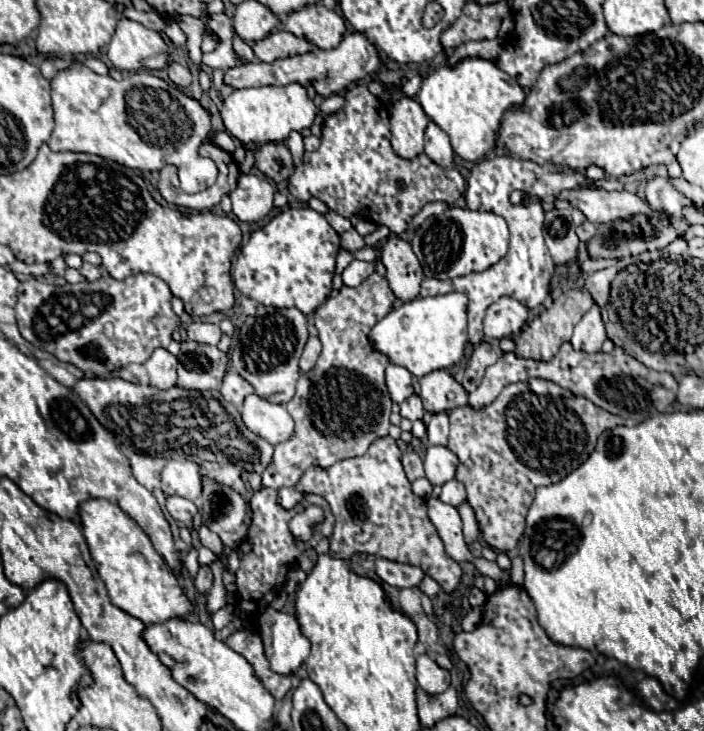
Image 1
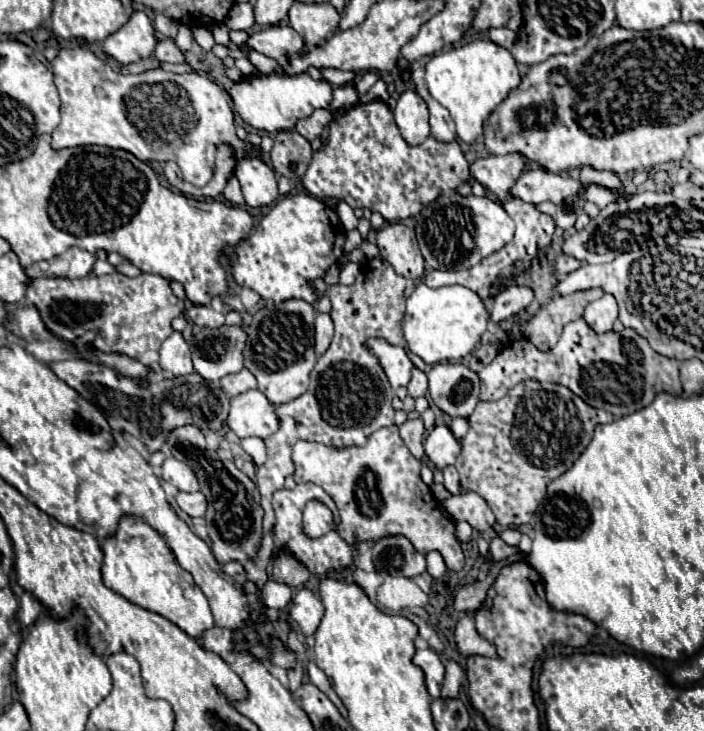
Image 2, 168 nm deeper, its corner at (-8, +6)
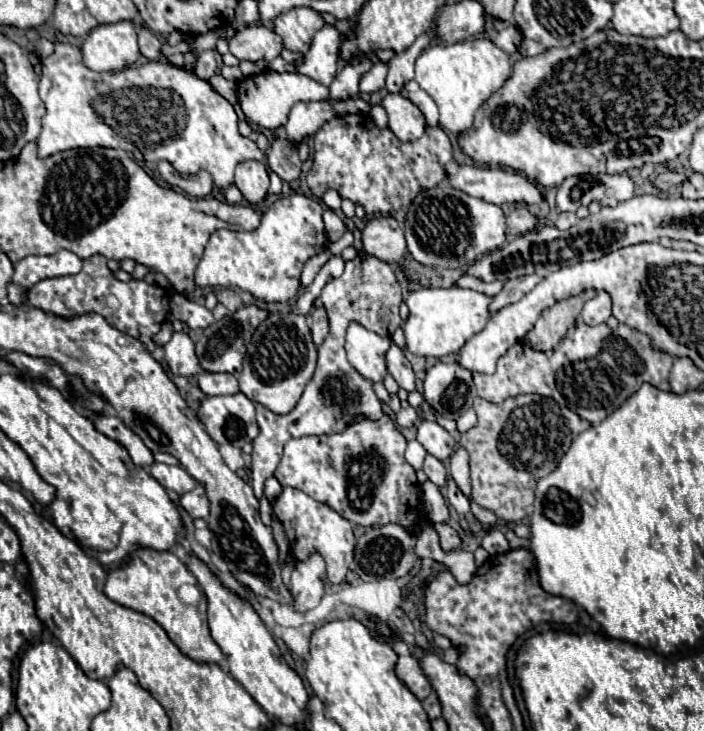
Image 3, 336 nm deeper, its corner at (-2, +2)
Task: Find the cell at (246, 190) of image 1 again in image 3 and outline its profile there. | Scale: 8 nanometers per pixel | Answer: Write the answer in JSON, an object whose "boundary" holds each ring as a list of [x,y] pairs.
{"boundary":[[[243,160],[235,168],[235,186],[243,192],[249,204],[257,204],[265,198],[269,188],[269,174],[263,162]]]}

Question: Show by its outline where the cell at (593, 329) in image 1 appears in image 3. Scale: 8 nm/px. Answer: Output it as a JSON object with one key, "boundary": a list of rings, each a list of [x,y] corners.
{"boundary":[[[599,292],[595,298],[585,302],[583,312],[581,312],[581,318],[589,326],[603,324],[603,322],[607,322],[609,316],[611,316],[611,296],[607,292]]]}

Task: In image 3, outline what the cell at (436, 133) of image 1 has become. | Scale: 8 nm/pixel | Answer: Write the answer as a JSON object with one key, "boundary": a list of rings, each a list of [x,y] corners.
{"boundary":[[[409,80],[401,90],[399,94],[407,100],[411,100],[427,118],[427,124],[429,126],[437,126],[439,124],[439,112],[437,112],[437,106],[433,102],[433,98],[415,82],[415,80]]]}

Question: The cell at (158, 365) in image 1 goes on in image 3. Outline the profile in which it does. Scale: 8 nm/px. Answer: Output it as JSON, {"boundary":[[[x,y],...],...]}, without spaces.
{"boundary":[[[175,332],[171,342],[165,344],[165,360],[169,368],[179,376],[195,376],[201,372],[201,364],[195,356],[195,344],[187,332]]]}

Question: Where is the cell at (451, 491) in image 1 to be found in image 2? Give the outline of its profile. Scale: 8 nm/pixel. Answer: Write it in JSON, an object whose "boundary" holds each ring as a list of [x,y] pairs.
{"boundary":[[[447,466],[447,468],[443,470],[443,476],[445,476],[443,486],[445,486],[451,494],[459,494],[459,492],[461,492],[461,484],[459,484],[459,474],[457,474],[457,470],[455,470],[453,466]]]}

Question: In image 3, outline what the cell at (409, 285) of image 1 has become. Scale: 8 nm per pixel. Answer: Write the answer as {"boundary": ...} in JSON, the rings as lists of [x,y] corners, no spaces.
{"boundary":[[[393,216],[369,218],[363,228],[363,250],[387,264],[397,264],[407,250],[403,226]]]}

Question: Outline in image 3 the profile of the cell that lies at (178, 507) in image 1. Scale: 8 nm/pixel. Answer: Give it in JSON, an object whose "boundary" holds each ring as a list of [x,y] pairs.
{"boundary":[[[197,484],[191,492],[181,496],[181,506],[193,516],[193,518],[207,518],[209,516],[209,500],[205,494],[203,484]]]}

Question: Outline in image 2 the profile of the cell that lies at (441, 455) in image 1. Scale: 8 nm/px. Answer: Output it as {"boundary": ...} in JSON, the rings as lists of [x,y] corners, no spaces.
{"boundary":[[[435,426],[425,438],[425,454],[429,462],[433,462],[441,472],[443,468],[455,464],[457,456],[461,454],[461,444],[455,440],[447,426]]]}

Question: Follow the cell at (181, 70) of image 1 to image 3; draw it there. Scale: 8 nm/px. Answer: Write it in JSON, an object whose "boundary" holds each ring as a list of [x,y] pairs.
{"boundary":[[[137,24],[137,36],[139,36],[139,52],[147,60],[159,60],[161,58],[159,38],[151,30],[147,30],[143,24]]]}

